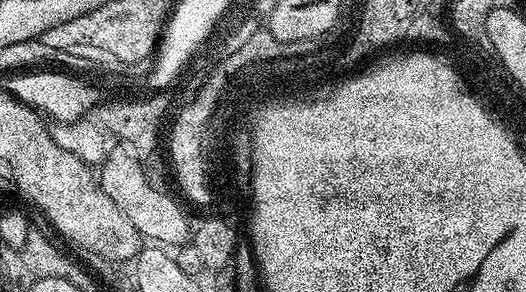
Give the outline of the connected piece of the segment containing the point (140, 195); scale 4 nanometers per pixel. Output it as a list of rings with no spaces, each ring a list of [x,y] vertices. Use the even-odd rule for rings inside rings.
[[[117,150],[117,153],[106,155],[104,164],[99,168],[99,181],[103,190],[111,196],[111,200],[119,206],[123,214],[131,220],[135,229],[141,232],[146,241],[156,242],[161,246],[169,244],[181,244],[190,239],[191,220],[185,217],[186,210],[180,203],[165,199],[165,196],[158,195],[158,189],[151,186],[144,177],[144,169],[141,168],[134,156],[130,156],[124,150]]]

